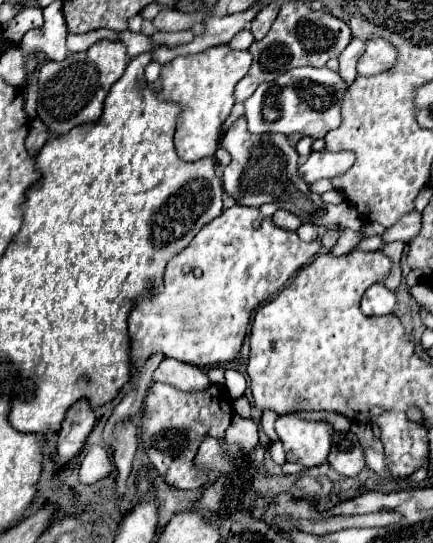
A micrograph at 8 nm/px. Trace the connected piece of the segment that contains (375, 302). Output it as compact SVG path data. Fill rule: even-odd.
M372 285L360 303L360 311L368 317L372 315L390 315L396 305L396 295L388 291L384 285Z

